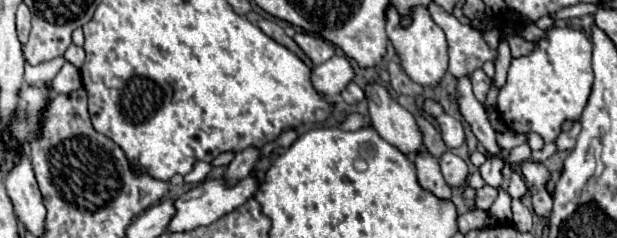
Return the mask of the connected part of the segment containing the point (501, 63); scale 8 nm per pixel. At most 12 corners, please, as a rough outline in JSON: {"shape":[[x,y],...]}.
{"shape":[[504,38],[498,46],[496,58],[496,76],[494,82],[502,88],[508,72],[508,64],[512,60],[510,46]]}

